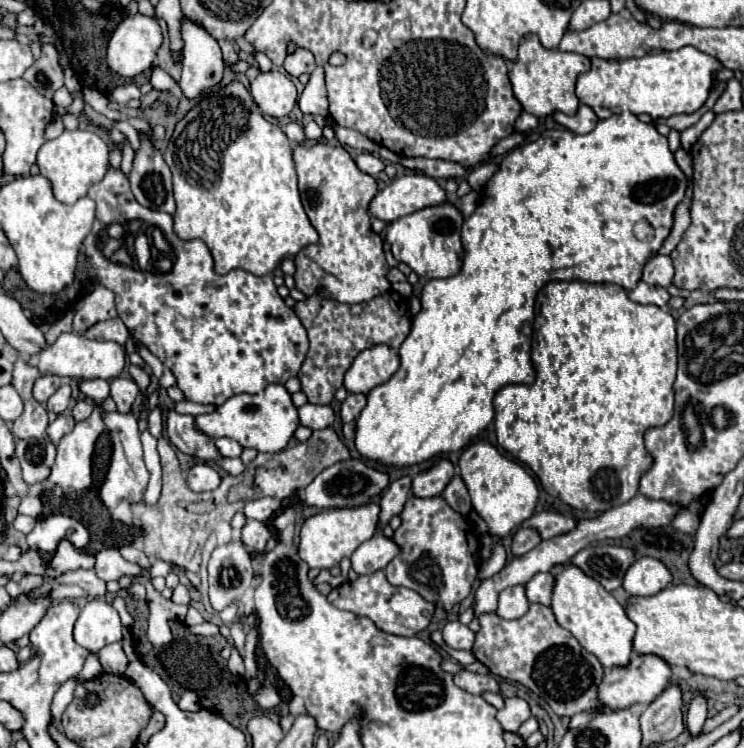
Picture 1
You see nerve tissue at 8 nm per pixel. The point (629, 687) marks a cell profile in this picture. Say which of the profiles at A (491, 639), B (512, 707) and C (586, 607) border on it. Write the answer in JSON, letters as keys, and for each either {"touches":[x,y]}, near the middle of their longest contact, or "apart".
{"A":{"touches":[598,686]},"B":"apart","C":{"touches":[621,666]}}

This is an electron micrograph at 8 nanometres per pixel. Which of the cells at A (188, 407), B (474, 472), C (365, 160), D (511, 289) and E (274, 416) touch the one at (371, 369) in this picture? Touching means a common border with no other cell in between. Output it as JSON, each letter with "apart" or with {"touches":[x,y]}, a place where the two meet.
{"A":"apart","B":"apart","C":"apart","D":{"touches":[391,375]},"E":"apart"}

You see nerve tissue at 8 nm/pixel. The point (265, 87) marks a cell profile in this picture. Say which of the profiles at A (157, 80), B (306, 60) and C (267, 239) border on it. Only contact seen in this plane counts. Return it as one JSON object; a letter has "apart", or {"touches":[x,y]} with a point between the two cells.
{"A":"apart","B":{"touches":[285,72]},"C":{"touches":[260,108]}}

